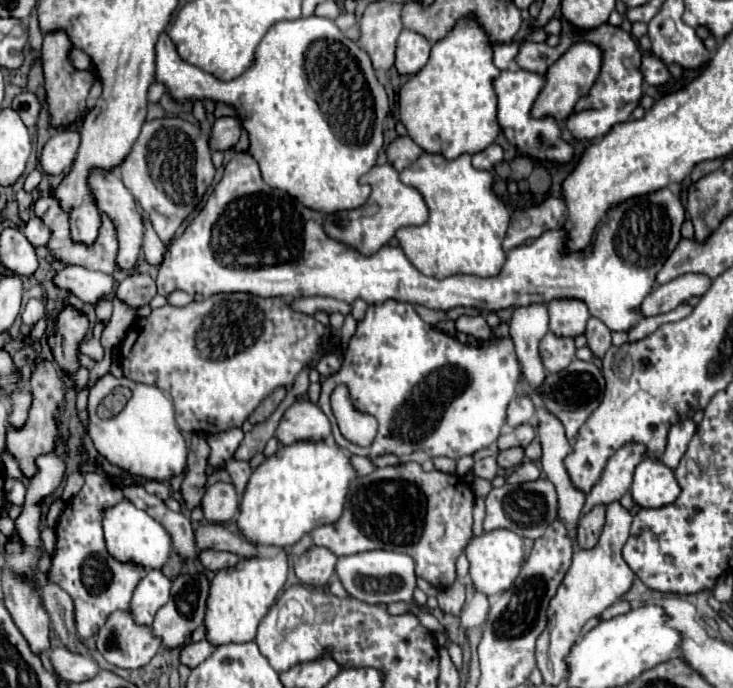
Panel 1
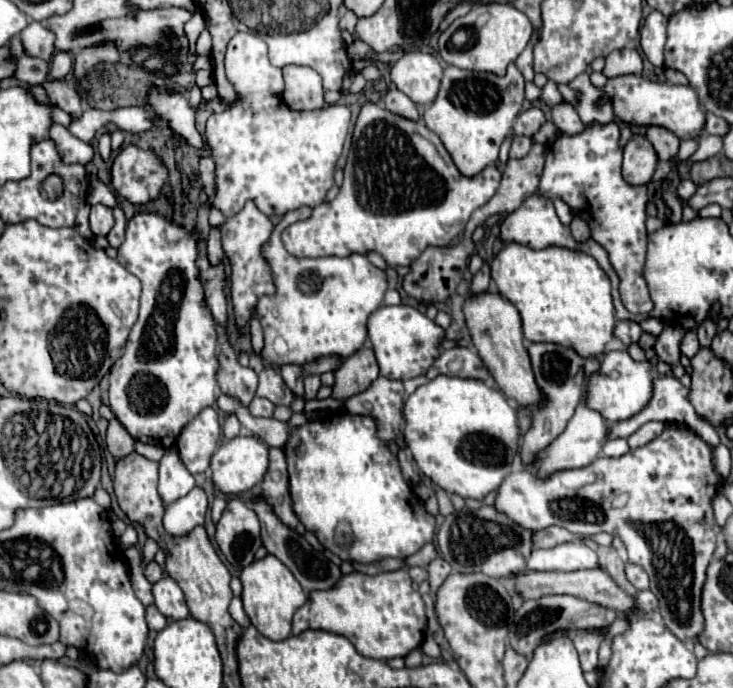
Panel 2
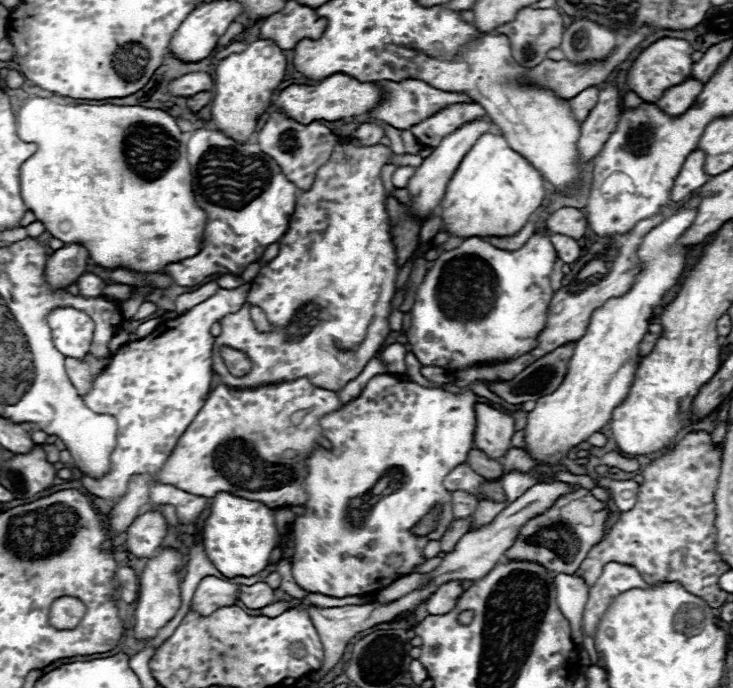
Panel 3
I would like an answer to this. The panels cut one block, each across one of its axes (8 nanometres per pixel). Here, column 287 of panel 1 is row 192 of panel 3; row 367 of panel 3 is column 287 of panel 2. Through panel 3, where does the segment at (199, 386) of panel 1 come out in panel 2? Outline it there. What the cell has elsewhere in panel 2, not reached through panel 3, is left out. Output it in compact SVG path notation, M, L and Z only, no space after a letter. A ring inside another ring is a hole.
M298 208L284 214L284 218L274 226L270 240L262 246L262 256L272 270L276 292L258 300L256 316L264 330L264 348L260 356L274 368L284 364L304 366L324 356L352 356L364 346L366 320L382 304L388 288L386 274L372 266L362 254L346 258L296 258L288 254L280 240L282 230L292 222L306 220L310 212L310 208ZM290 332L292 346L288 346ZM278 340L282 340L282 344L278 344Z

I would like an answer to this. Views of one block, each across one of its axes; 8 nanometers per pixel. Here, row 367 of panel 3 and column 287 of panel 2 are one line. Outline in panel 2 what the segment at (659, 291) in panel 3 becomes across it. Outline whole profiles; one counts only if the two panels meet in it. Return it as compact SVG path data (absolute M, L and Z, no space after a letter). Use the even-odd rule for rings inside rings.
M268 554L266 558L246 566L240 574L240 582L244 588L242 602L250 618L250 624L268 640L286 640L290 636L294 612L306 602L306 592L292 576L292 572L278 558Z

